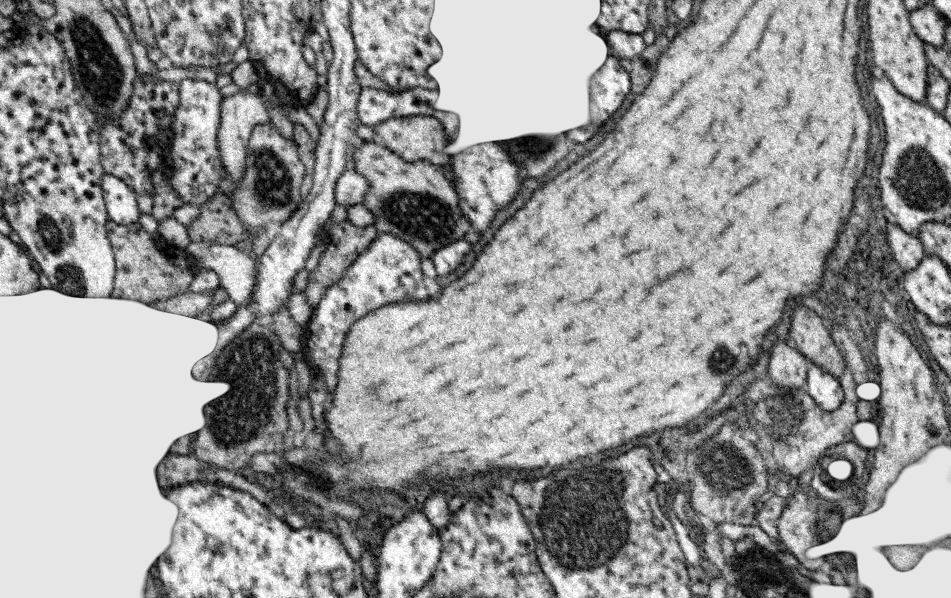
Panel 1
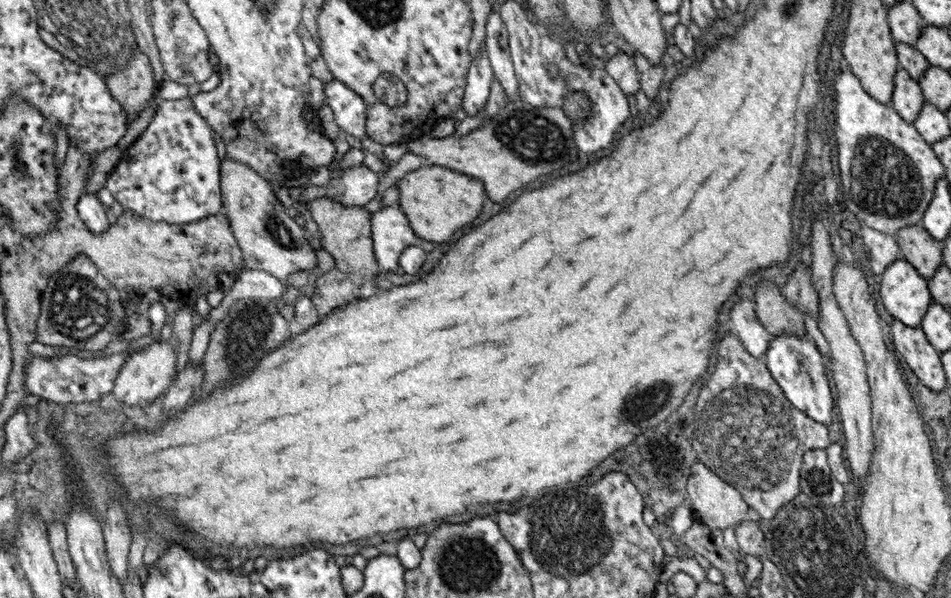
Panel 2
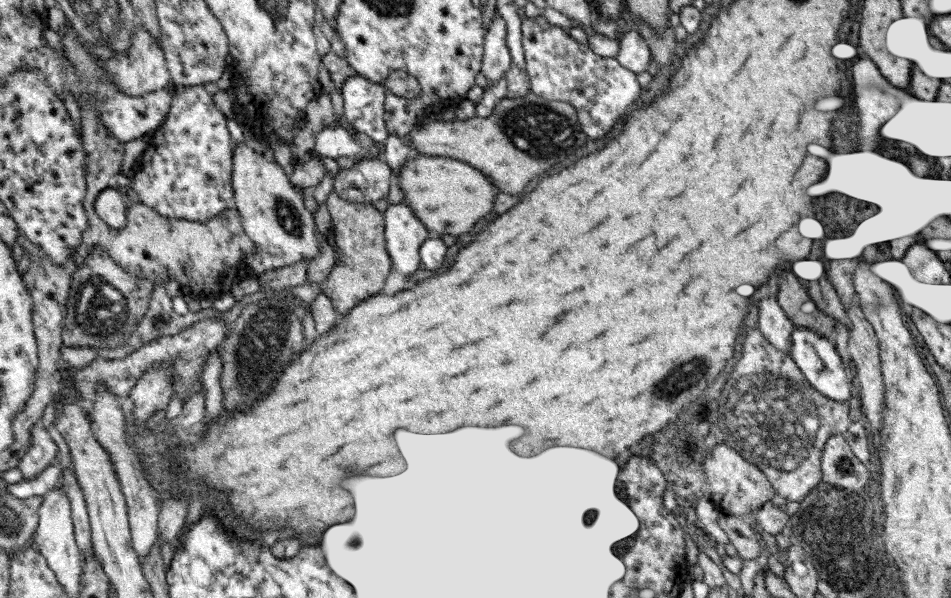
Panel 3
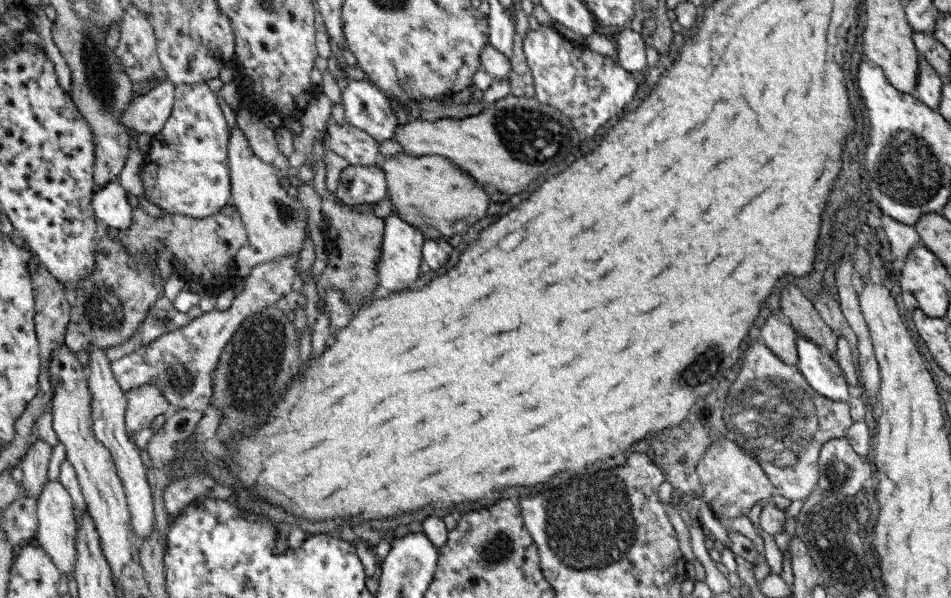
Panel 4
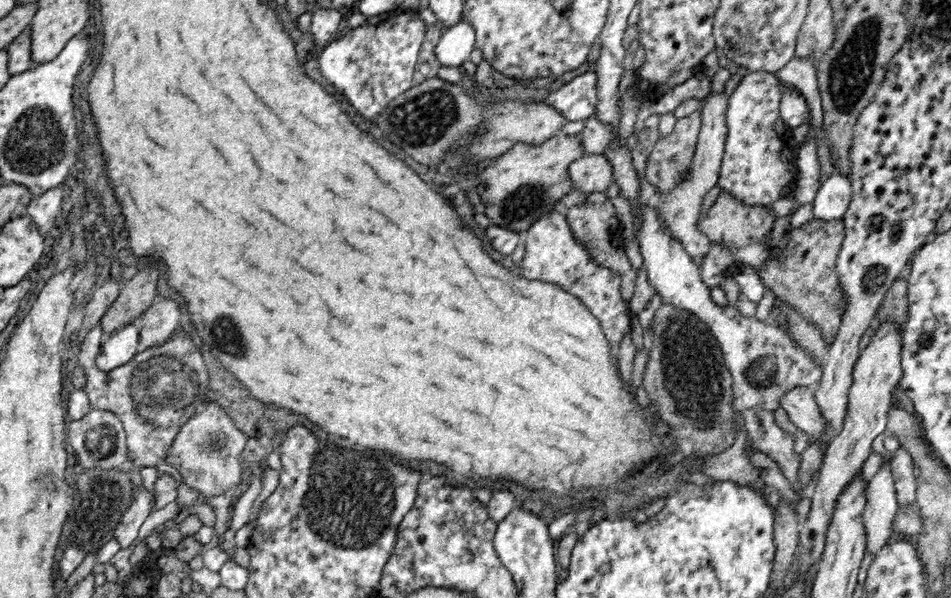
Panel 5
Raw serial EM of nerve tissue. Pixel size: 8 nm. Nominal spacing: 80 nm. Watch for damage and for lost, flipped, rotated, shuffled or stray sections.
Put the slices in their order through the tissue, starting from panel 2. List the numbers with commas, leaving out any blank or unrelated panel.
2, 3, 4, 5, 1

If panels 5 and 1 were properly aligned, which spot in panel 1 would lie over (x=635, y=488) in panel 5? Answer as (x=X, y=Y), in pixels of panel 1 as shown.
(x=301, y=499)

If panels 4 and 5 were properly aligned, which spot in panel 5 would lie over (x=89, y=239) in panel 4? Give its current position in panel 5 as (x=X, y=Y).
(x=857, y=236)

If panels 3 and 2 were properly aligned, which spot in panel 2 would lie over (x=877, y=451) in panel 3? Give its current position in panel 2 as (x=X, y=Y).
(x=854, y=470)

